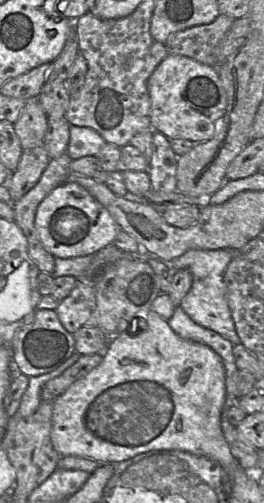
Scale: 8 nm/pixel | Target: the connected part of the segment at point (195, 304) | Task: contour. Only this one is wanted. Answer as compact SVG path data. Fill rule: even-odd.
M192 249L168 263L174 270L187 269L192 275L192 286L180 303L183 310L194 322L219 333L233 345L241 343L241 340L228 305L224 273L236 255L236 251L229 249Z

